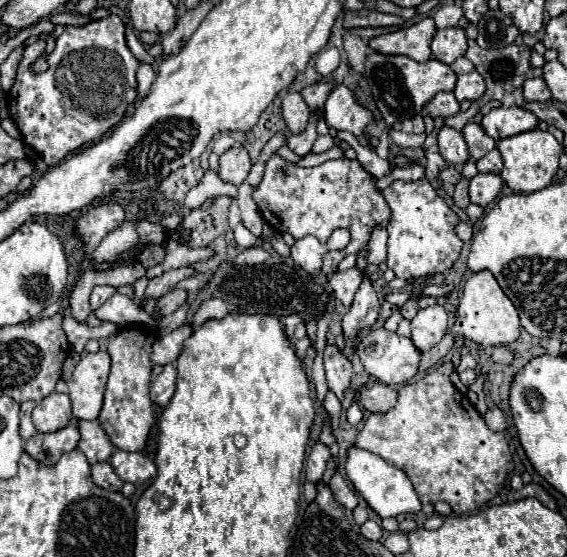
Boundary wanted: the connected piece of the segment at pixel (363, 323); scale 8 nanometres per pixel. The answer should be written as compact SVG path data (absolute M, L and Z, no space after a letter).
M365 274L365 282L361 284L361 290L355 294L355 300L347 314L343 316L343 336L345 336L345 346L341 354L345 358L351 358L355 352L355 338L363 328L369 328L377 322L379 316L379 300L377 294L371 286L371 280Z

